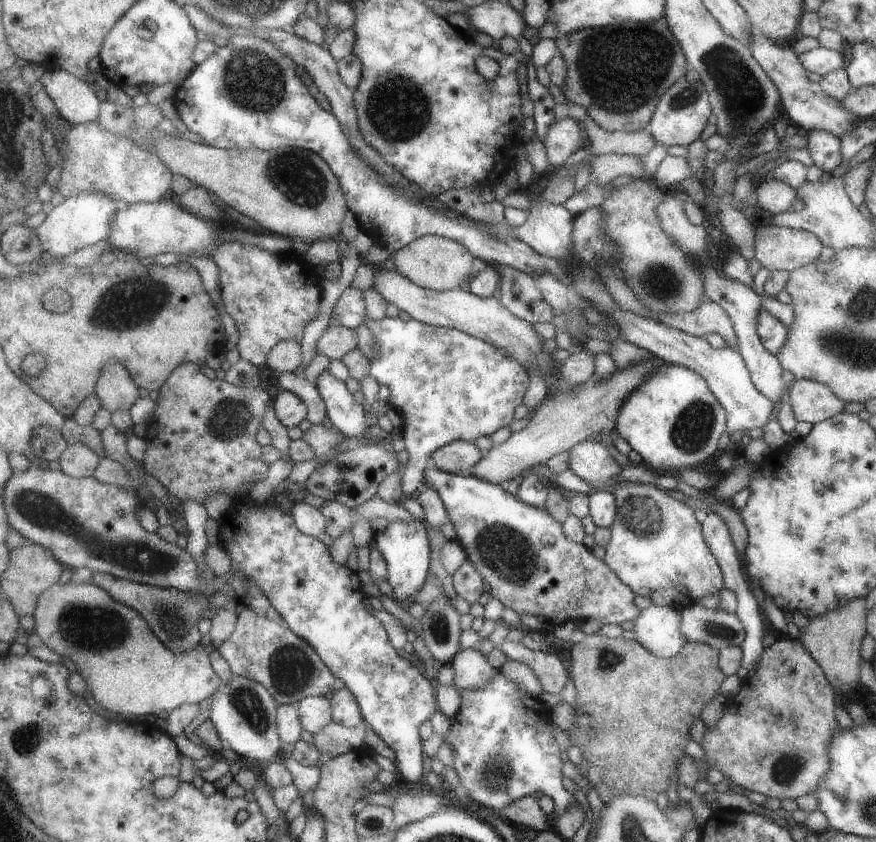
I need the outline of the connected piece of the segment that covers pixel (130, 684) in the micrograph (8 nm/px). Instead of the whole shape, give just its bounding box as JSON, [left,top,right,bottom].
[34,580,223,720]

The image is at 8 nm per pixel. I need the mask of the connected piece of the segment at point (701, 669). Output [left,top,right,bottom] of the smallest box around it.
[567,633,728,804]

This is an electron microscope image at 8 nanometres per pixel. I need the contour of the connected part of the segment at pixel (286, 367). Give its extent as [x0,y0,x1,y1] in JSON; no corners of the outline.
[265,341,303,374]

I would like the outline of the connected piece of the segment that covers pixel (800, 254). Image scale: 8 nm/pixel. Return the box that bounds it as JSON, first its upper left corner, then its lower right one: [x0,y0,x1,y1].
[752,224,823,272]

